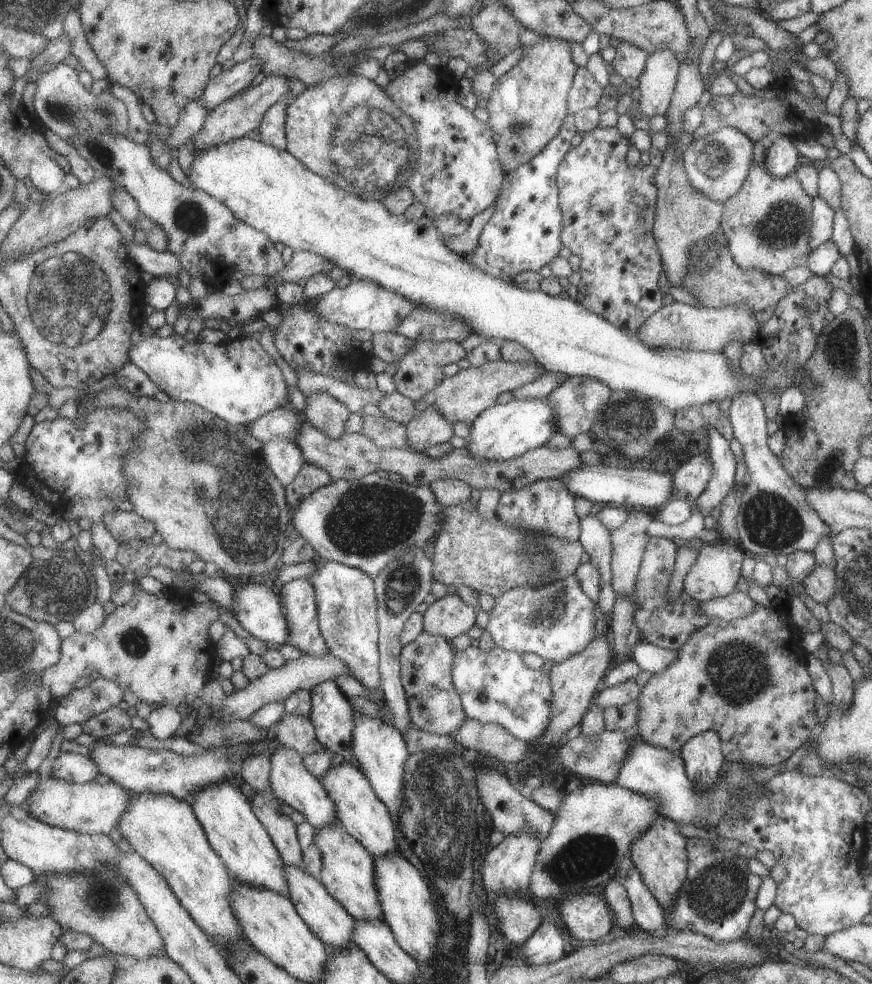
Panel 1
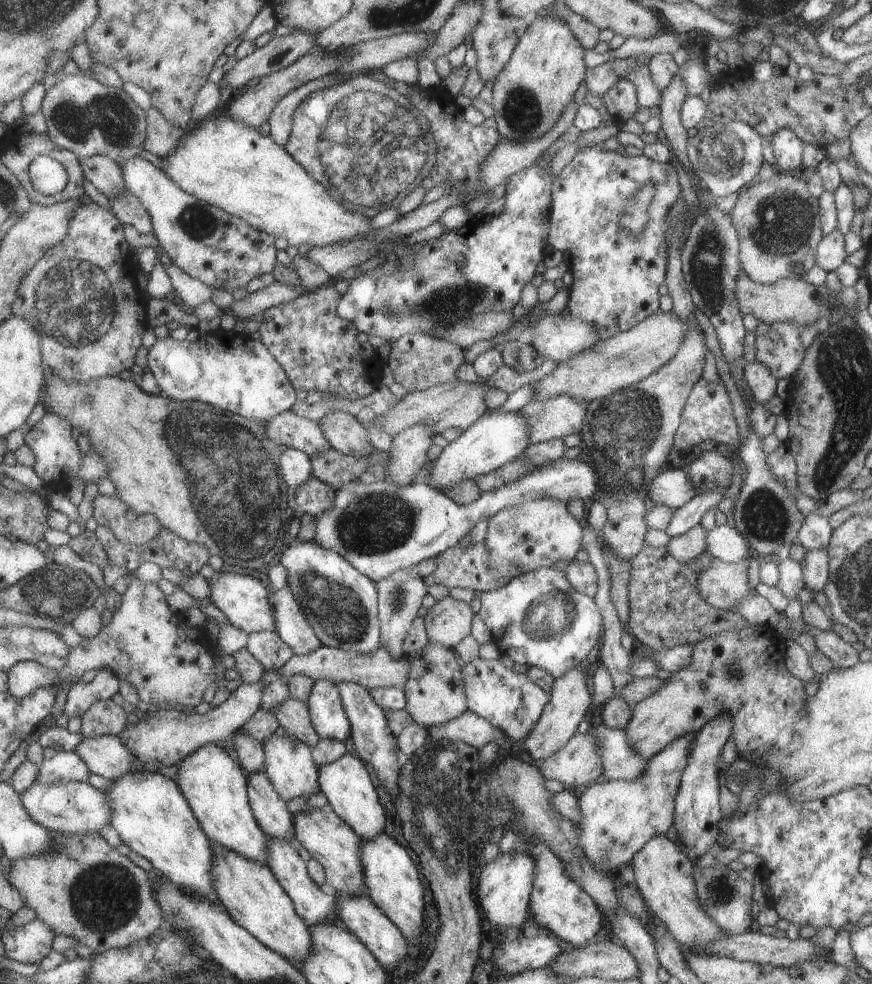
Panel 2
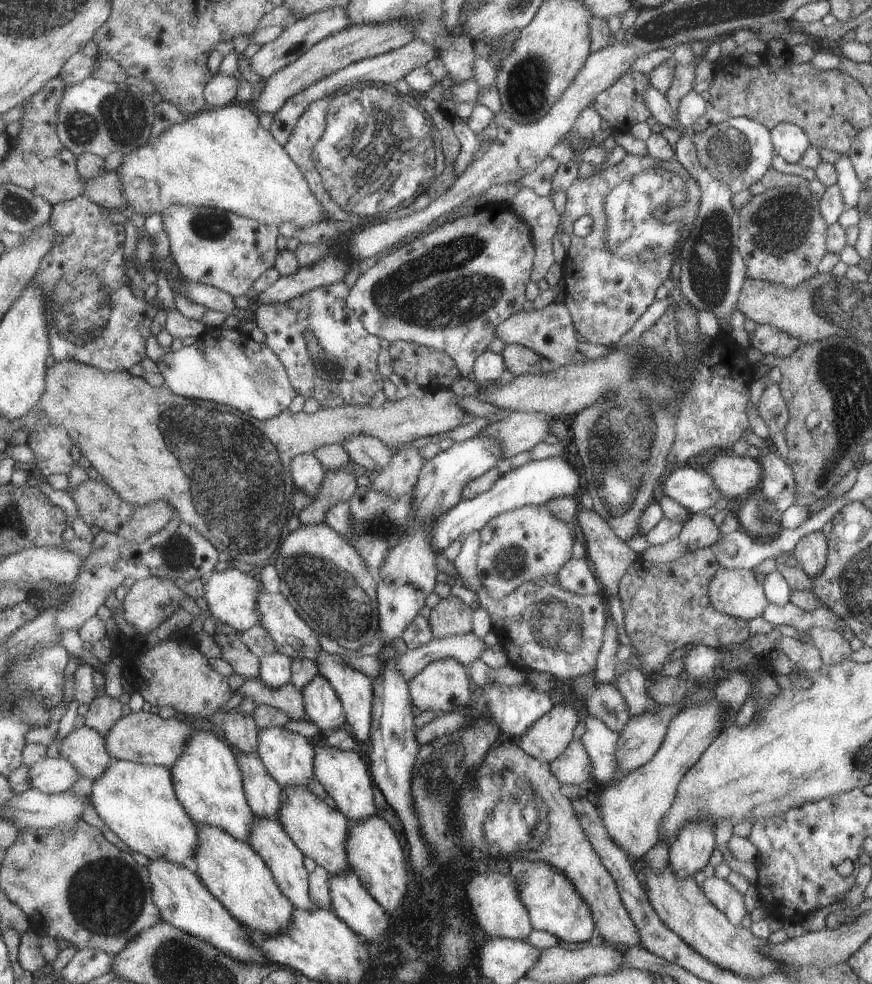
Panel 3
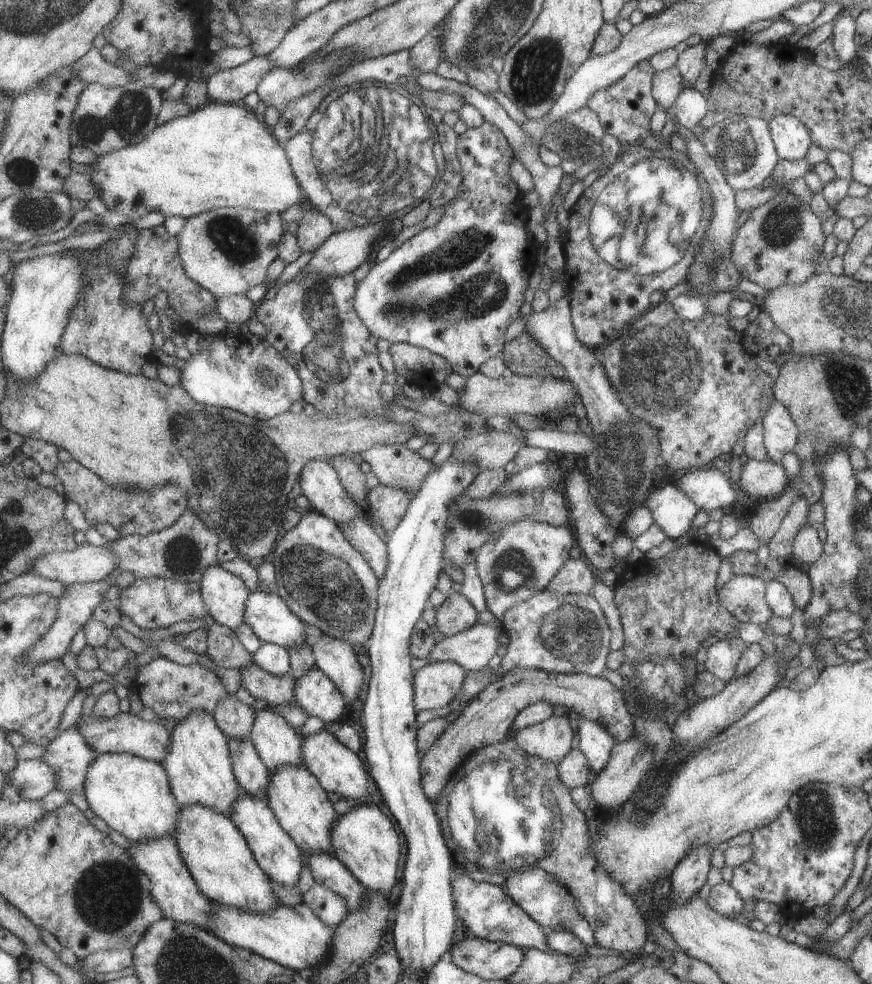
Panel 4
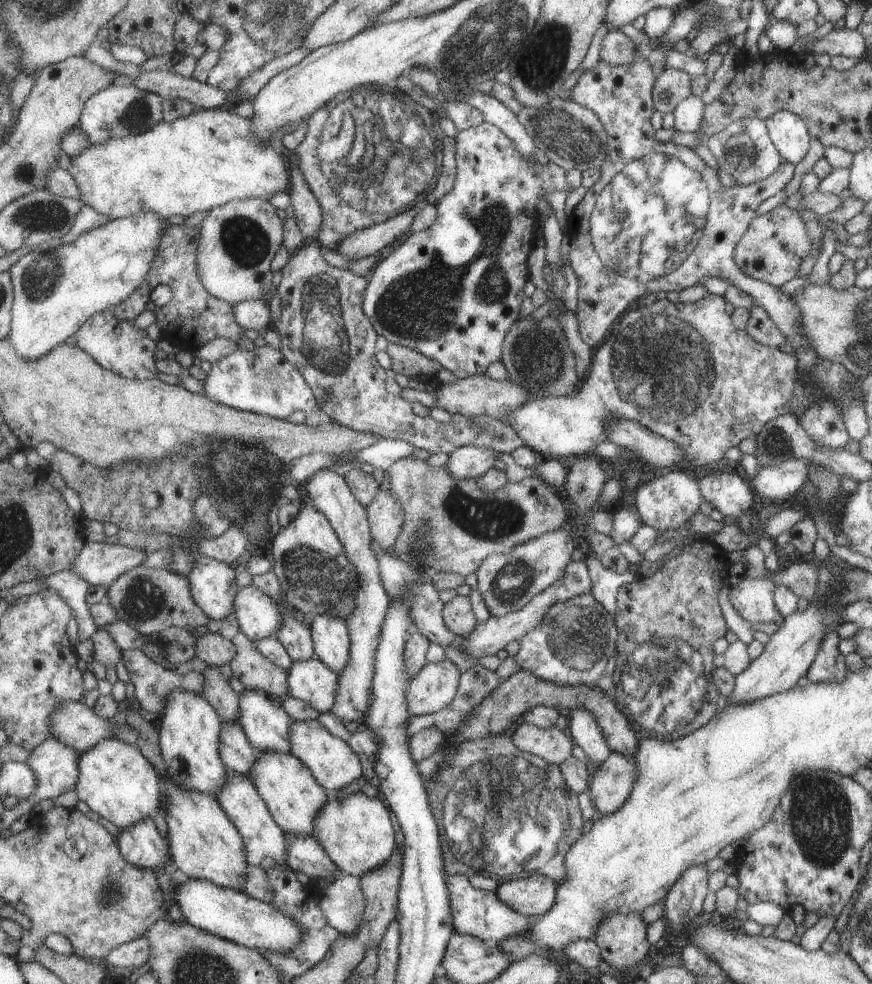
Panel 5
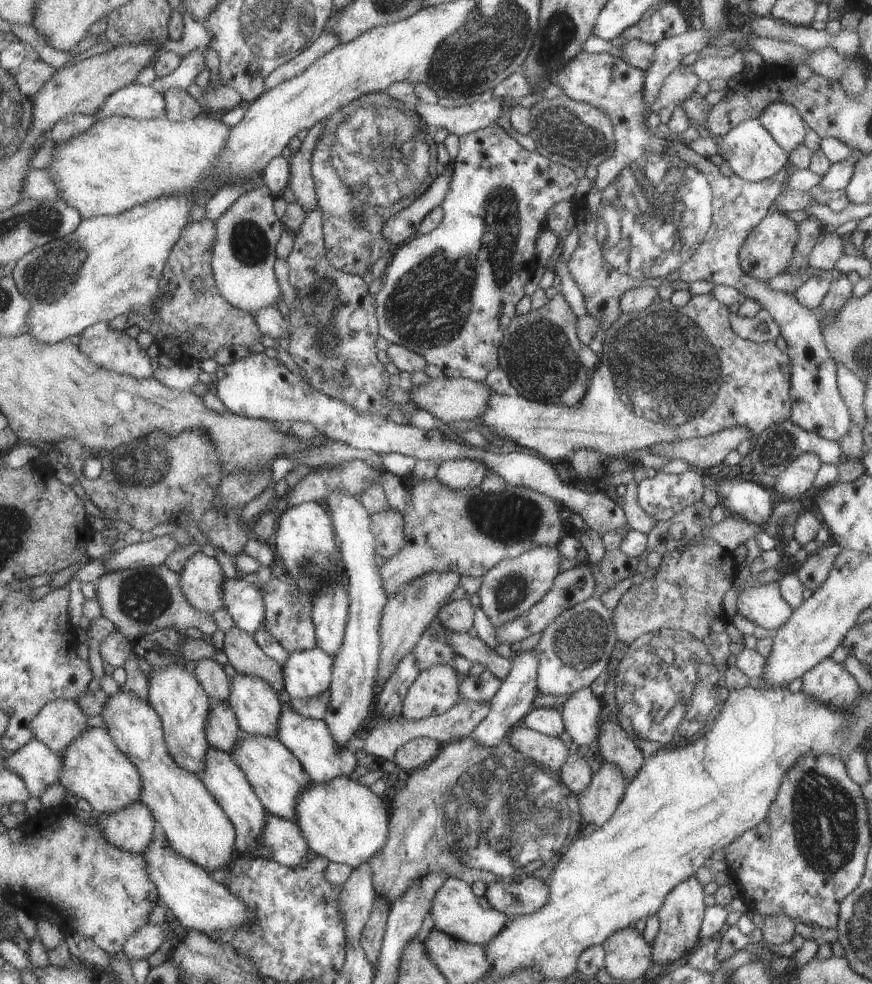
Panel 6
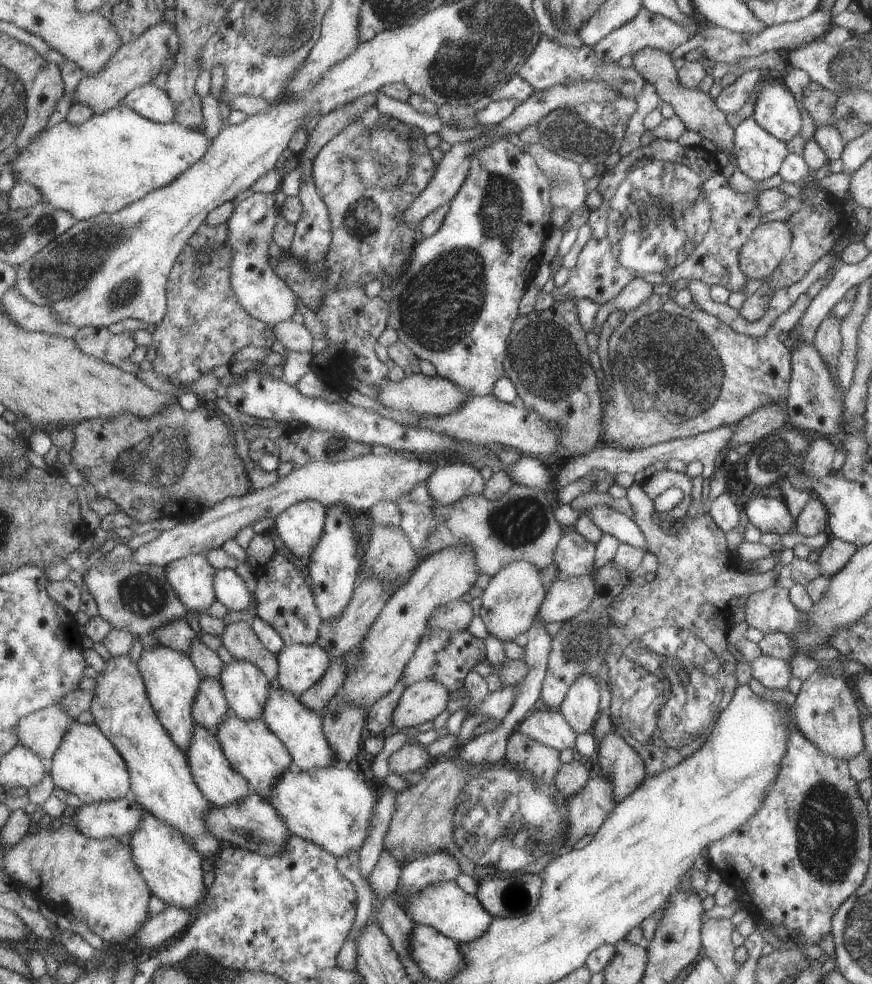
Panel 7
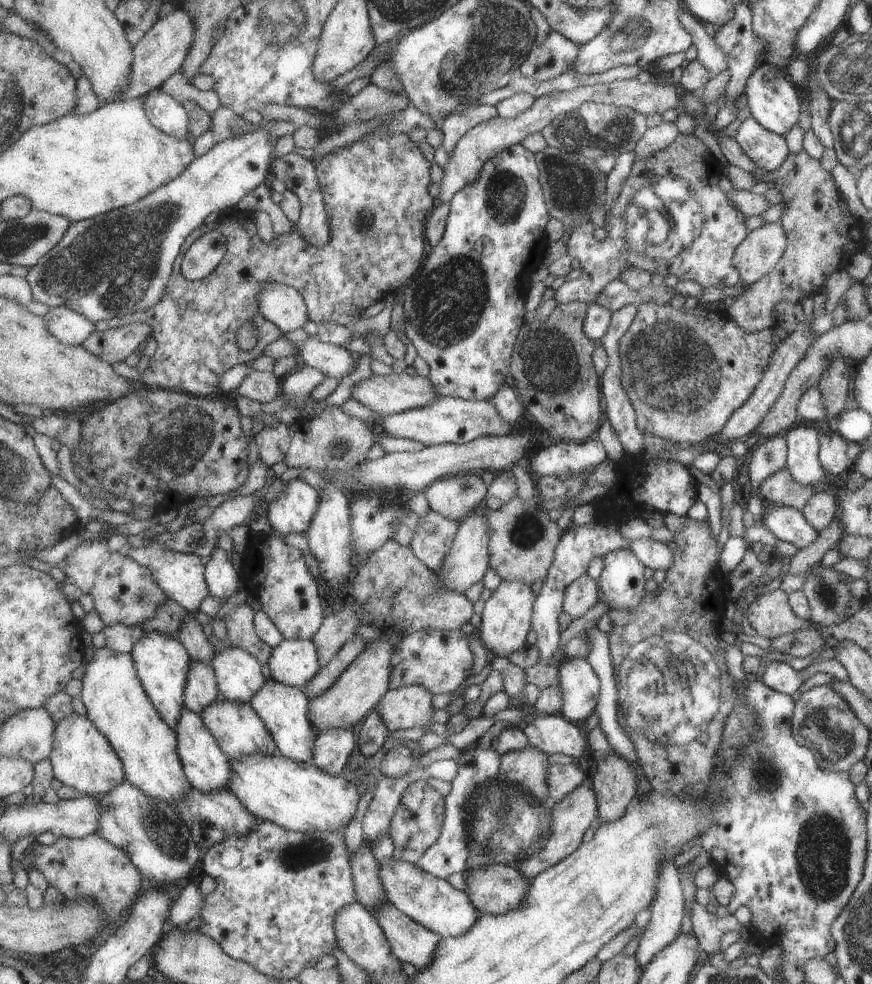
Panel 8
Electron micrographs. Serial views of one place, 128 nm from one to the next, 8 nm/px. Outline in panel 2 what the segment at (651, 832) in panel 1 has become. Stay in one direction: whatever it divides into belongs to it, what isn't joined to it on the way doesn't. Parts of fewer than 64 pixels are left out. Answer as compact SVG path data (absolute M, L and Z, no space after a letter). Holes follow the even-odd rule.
M665 835L651 839L636 854L630 869L630 877L638 886L652 914L667 926L670 934L680 945L704 949L713 941L730 937L701 905L694 876L694 862L675 841L668 840Z

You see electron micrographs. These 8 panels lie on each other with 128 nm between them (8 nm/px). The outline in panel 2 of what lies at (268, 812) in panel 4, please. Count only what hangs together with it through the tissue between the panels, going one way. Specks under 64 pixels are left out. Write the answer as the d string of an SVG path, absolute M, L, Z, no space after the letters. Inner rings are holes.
M268 838L266 865L275 873L275 878L279 880L279 883L288 893L288 896L291 896L291 899L294 901L295 911L303 917L309 926L321 923L322 921L341 923L338 920L337 911L335 910L335 896L325 893L323 889L312 880L307 865L300 857L294 841Z

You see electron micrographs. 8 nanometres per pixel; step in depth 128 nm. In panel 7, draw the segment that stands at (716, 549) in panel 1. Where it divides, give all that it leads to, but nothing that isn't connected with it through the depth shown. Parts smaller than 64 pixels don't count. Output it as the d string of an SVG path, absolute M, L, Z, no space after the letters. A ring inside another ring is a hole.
M776 586L752 593L748 598L744 612L748 626L758 628L764 635L771 632L786 634L796 632L803 622L806 623L809 620L806 614L794 606L789 597L789 590Z

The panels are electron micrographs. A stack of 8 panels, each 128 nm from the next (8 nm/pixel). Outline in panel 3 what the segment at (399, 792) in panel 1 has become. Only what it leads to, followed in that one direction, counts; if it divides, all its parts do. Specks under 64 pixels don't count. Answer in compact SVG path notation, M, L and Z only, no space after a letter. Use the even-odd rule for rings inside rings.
M321 650L316 658L319 674L327 677L334 686L335 691L343 701L346 709L347 722L352 726L351 734L358 741L368 742L371 731L373 680L366 673L356 670L352 665L345 663L342 657Z

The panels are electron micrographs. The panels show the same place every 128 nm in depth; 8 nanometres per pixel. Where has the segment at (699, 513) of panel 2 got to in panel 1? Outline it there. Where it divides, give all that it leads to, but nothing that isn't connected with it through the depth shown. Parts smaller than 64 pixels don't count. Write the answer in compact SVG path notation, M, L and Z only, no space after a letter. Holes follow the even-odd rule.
M708 428L709 431L709 458L712 462L713 474L706 490L692 506L693 511L700 510L704 517L710 515L714 506L728 501L734 488L735 472L737 464L735 456L730 448L730 442L718 433L716 428Z

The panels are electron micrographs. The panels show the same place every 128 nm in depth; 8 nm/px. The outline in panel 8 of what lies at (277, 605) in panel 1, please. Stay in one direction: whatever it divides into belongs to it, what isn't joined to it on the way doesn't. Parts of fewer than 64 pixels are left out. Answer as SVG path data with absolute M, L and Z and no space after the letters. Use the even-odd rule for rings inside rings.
M157 541L143 547L126 547L125 550L138 564L152 571L155 582L167 594L168 599L179 602L188 613L199 610L200 603L209 594L203 558L192 553L172 551L164 543Z

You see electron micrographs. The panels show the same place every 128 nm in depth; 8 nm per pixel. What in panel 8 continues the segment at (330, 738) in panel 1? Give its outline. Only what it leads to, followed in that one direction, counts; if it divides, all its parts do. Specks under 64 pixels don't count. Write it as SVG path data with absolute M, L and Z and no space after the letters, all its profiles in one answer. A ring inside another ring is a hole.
M283 639L266 666L271 678L288 686L305 688L320 670L318 646L312 639Z

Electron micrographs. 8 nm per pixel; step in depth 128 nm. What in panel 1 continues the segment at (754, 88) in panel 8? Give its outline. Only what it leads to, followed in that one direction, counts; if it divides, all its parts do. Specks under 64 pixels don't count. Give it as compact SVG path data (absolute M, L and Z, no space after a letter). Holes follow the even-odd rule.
M780 136L770 148L767 149L764 158L764 169L770 172L778 180L788 176L798 166L798 154L796 146L790 142L790 138Z

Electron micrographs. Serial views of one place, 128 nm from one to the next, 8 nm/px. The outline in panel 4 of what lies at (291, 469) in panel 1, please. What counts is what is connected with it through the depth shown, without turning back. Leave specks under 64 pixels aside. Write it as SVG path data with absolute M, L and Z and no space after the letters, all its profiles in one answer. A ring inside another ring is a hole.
M313 459L306 462L300 474L299 493L306 496L312 509L333 522L348 524L354 516L362 511L343 488L336 470L327 461Z

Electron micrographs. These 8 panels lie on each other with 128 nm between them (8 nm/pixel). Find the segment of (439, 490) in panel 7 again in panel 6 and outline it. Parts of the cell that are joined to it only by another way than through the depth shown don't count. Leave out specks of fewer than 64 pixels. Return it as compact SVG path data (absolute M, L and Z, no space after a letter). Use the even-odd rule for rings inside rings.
M454 459L438 467L435 478L452 490L481 487L488 468L481 462L470 459Z

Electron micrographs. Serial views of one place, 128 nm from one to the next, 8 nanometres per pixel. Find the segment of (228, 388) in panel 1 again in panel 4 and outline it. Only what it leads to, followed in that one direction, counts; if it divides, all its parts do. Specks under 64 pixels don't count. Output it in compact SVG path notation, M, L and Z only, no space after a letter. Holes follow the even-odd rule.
M241 334L218 335L212 344L208 344L206 348L198 348L196 354L191 354L190 359L185 360L185 365L178 370L180 370L180 388L186 390L192 400L231 409L257 420L271 420L281 413L290 411L294 402L303 399L303 382L300 380L299 372L296 372L294 366L284 358L283 354L266 340L252 346L250 341Z

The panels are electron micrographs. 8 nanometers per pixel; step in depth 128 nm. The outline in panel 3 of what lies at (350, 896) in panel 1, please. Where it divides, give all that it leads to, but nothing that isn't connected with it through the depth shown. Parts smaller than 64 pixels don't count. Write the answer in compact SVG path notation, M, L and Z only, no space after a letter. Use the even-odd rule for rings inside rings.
M307 785L282 787L279 796L282 804L277 814L278 821L303 851L304 856L312 858L330 875L340 874L342 871L350 869L346 849L347 836L350 834L350 821L342 811L334 810L326 804L324 799L314 795Z

